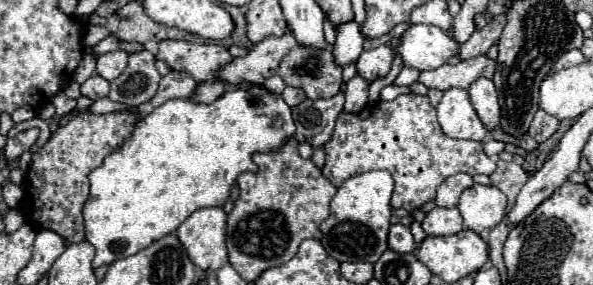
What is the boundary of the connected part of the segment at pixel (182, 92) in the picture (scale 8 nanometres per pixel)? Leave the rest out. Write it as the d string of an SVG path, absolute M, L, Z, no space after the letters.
M171 70L167 76L161 78L161 84L159 84L159 90L157 94L149 100L149 102L143 102L139 104L135 110L137 114L133 114L131 110L121 110L121 112L109 112L109 114L101 114L101 116L95 116L95 114L89 114L89 112L81 112L79 116L75 116L69 124L65 124L63 128L57 128L57 132L49 138L49 142L37 152L33 154L33 162L27 170L27 192L25 192L25 198L21 202L21 212L25 214L25 220L31 222L35 228L49 228L61 236L65 236L67 244L75 244L75 242L81 242L85 240L85 224L83 224L83 206L89 198L89 174L99 168L103 164L103 160L117 148L121 148L121 144L133 134L135 130L135 124L149 116L157 106L161 106L163 102L171 100L171 98L193 98L195 96L195 88L197 88L197 82L193 80L191 74L187 72L175 72Z

